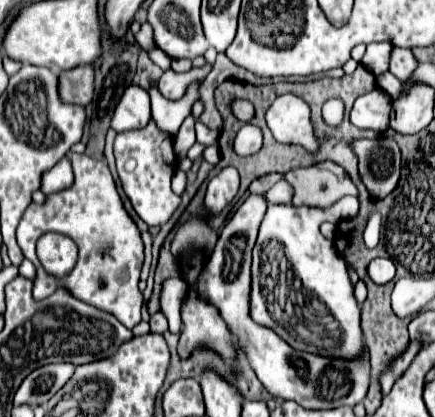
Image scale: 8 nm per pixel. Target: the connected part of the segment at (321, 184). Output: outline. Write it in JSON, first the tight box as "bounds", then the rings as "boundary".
{"bounds":[284,162,354,208],"boundary":[[[318,162],[316,166],[310,166],[310,168],[296,168],[286,172],[284,178],[294,186],[294,206],[330,208],[334,202],[346,196],[348,188],[354,188],[346,170],[334,162]]]}

